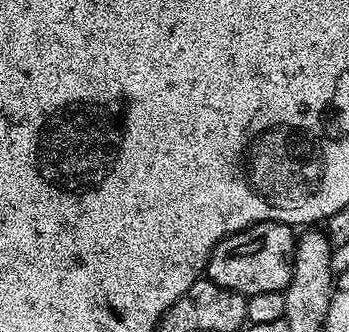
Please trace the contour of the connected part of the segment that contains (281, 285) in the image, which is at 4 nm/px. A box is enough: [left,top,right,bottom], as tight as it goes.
[205,220,296,297]

